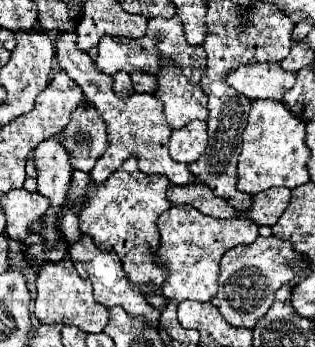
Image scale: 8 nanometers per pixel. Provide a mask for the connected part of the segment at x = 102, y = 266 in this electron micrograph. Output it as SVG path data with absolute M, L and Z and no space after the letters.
M81 236L79 242L71 244L69 246L69 256L79 272L79 276L91 280L93 284L93 294L95 294L95 300L105 304L107 308L113 308L113 306L121 306L127 314L131 316L143 316L145 318L145 324L147 326L157 326L159 324L159 316L161 316L161 308L155 308L149 304L149 296L145 296L143 292L139 292L139 288L135 284L129 282L125 270L121 268L121 260L113 254L113 252L101 252L93 238L91 236Z

